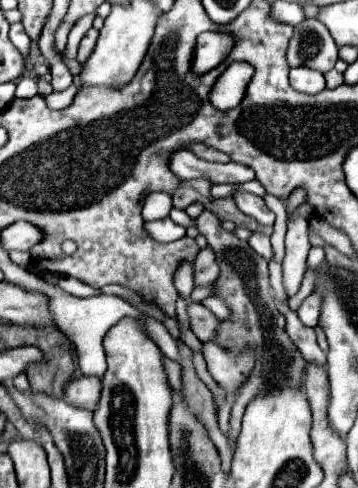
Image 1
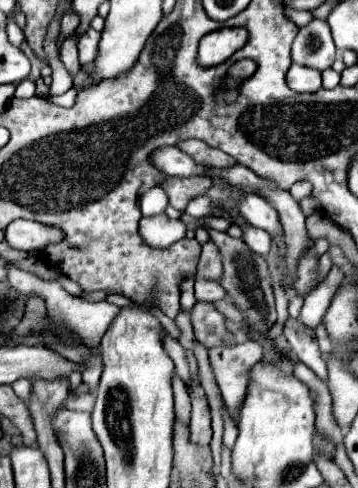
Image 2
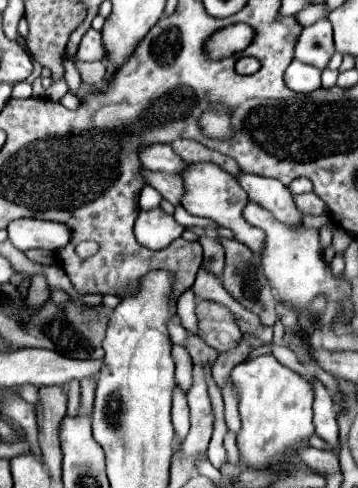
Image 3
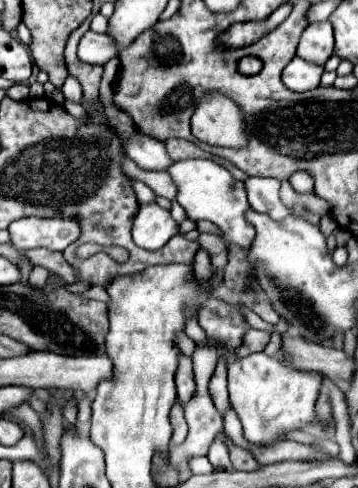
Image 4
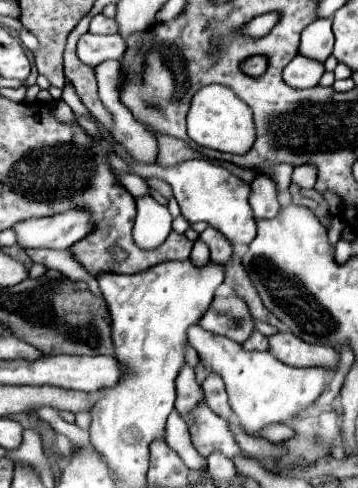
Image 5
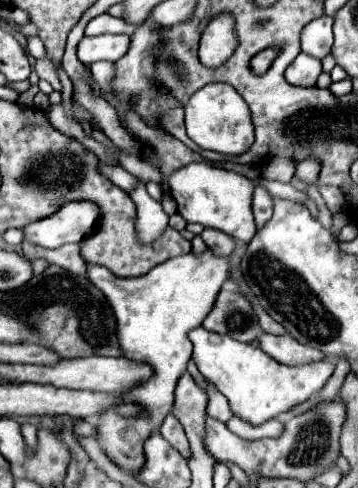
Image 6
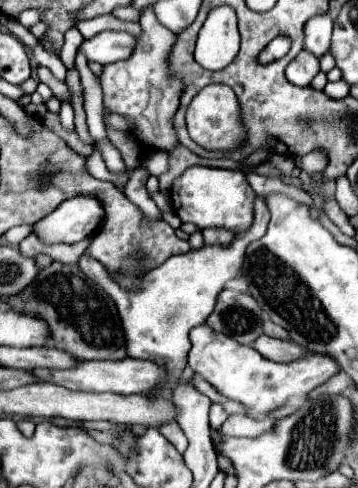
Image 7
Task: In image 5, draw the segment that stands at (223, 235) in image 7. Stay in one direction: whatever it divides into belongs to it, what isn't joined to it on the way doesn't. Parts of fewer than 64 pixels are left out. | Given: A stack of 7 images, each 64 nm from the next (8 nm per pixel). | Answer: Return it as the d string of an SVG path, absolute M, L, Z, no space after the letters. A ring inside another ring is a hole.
M206 228L200 234L200 240L210 248L210 260L218 264L226 264L232 258L232 242L226 240L216 228Z

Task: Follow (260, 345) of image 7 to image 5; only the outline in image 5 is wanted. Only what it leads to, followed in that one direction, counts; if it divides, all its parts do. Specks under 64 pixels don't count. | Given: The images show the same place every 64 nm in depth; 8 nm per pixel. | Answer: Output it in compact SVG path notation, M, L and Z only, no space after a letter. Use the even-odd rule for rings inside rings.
M278 332L268 338L268 352L272 352L280 362L288 366L324 366L336 370L338 352L332 348L324 348L320 344L306 344L296 338L292 332Z

